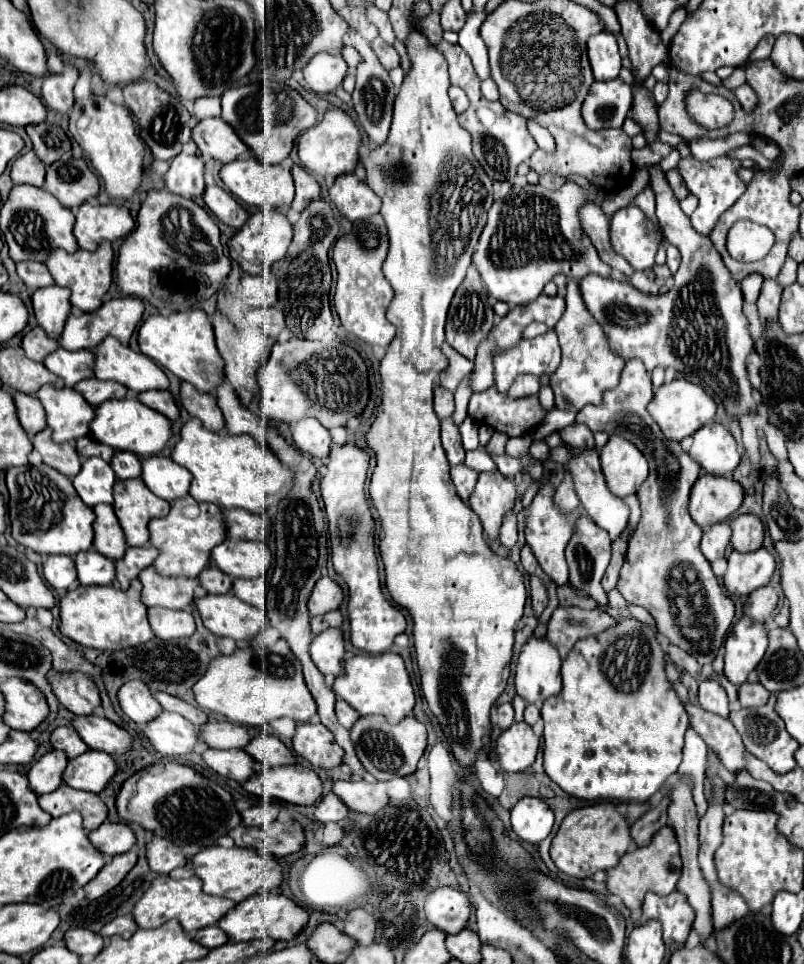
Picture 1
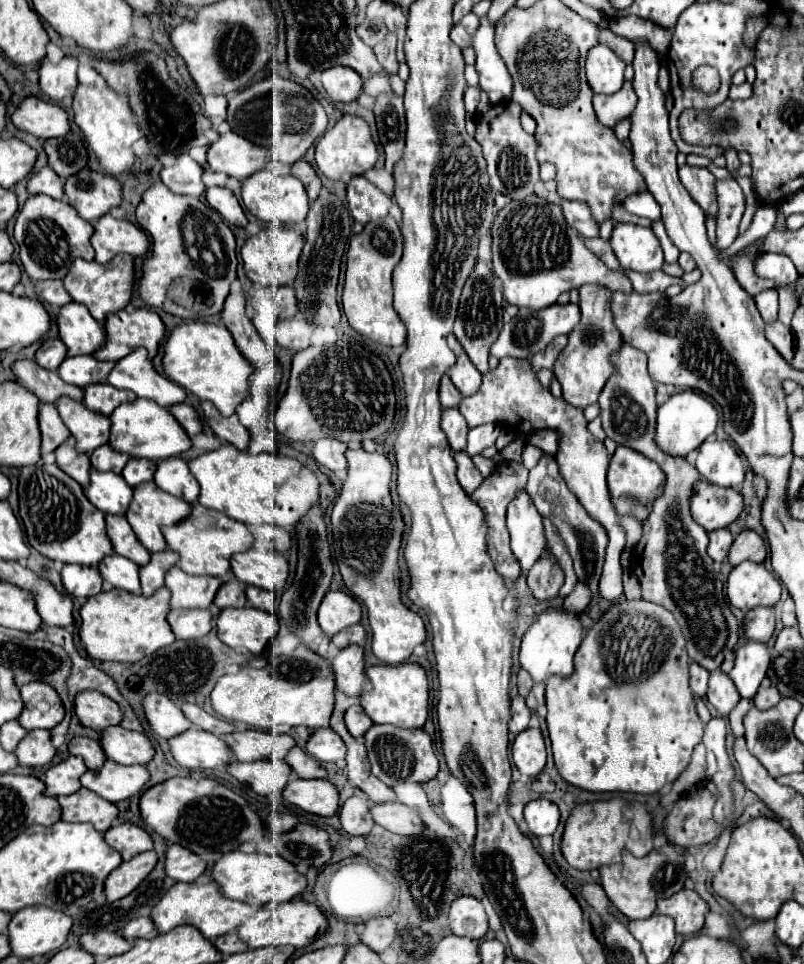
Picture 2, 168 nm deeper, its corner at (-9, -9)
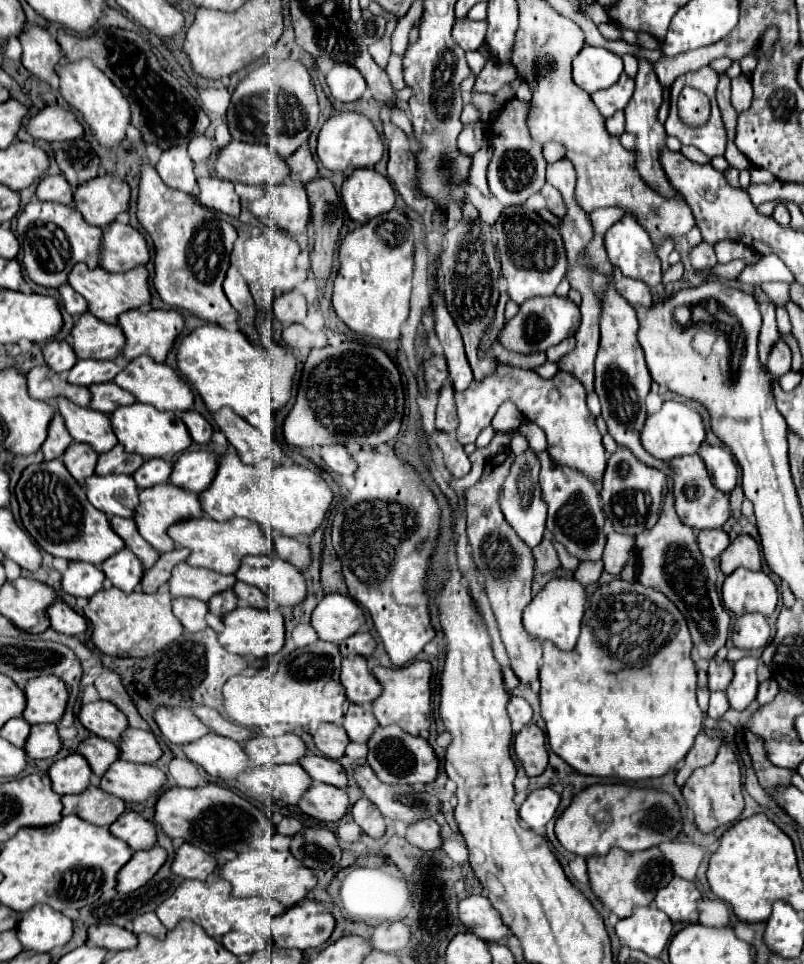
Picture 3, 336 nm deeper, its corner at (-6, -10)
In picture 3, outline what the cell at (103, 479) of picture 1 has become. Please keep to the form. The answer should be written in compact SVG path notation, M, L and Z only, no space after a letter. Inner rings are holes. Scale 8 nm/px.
M91 476L87 480L87 498L89 502L105 512L107 516L123 516L133 518L135 508L139 504L137 500L139 488L133 480L133 476Z

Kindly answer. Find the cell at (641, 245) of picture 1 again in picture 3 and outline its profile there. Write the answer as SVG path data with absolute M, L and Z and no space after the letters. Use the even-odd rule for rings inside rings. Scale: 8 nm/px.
M625 214L605 232L605 250L613 266L625 276L637 278L647 286L661 284L661 262L655 246L633 216Z

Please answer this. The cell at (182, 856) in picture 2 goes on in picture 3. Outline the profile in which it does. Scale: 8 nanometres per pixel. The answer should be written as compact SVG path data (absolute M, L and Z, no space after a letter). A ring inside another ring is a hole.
M181 844L175 852L175 860L171 864L171 870L181 878L197 878L205 880L213 870L217 862L207 852L201 852L199 848L193 848L193 844Z

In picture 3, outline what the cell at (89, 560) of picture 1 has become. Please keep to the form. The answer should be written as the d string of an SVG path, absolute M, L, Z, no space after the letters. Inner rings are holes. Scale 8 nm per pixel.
M123 548L103 562L103 572L115 588L123 592L133 592L141 582L143 564L137 560L137 556L133 556L133 552L129 552L129 548Z

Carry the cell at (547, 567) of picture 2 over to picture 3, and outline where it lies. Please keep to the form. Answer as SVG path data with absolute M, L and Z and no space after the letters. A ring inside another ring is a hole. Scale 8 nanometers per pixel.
M545 536L541 540L541 544L537 544L537 548L533 548L533 556L535 556L537 574L547 574L547 572L553 572L559 568L559 558L557 558L557 552L555 552L549 536Z

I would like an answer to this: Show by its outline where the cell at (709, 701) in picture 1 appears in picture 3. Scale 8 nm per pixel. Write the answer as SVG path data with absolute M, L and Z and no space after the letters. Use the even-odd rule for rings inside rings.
M717 656L709 660L709 690L725 690L733 680L733 664L719 660Z

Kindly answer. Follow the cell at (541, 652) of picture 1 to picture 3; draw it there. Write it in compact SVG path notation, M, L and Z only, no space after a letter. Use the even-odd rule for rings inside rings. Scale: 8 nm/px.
M553 578L545 584L545 588L529 602L523 612L523 626L529 634L537 636L541 642L551 640L557 648L569 650L575 646L579 638L579 626L585 610L585 588L575 578Z

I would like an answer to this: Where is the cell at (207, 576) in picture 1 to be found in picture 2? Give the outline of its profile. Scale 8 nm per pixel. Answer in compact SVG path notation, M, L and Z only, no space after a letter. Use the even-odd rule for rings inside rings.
M230 579L226 583L220 585L220 591L216 593L214 605L218 609L226 609L226 607L244 607L246 605L246 593L240 587L240 583L236 579Z

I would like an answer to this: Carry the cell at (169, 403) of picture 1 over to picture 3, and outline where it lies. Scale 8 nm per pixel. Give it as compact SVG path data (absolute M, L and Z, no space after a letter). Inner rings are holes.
M183 412L181 414L183 422L187 424L189 432L191 432L191 438L197 442L197 444L209 444L211 442L211 436L213 436L213 426L199 414L199 412Z

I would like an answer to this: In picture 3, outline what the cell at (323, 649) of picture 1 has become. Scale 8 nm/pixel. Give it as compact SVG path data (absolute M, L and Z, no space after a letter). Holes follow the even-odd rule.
M363 656L343 658L341 684L347 690L347 700L353 704L371 704L383 692L381 684L371 674L367 660Z

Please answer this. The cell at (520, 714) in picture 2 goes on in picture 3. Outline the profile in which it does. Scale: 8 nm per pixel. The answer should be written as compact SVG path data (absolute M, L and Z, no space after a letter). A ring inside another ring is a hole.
M511 696L509 700L509 706L507 706L507 712L509 712L509 718L511 718L511 724L513 724L513 732L517 734L525 724L531 722L531 706L525 698L519 698L519 696Z

